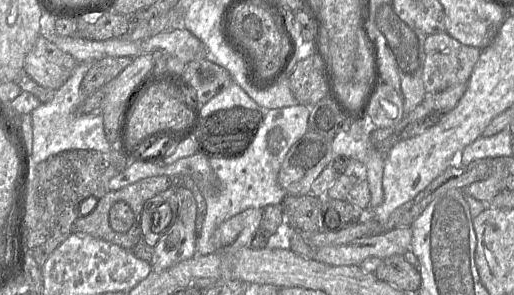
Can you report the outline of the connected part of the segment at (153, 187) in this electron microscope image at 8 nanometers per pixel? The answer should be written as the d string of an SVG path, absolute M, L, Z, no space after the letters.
M161 175L144 178L136 183L118 190L108 191L98 199L95 209L88 215L80 215L72 224L71 233L88 234L97 239L114 243L130 251L134 256L151 263L153 248L147 243L142 230L142 213L146 207L160 207L163 200L168 199L176 188L188 189L196 201L196 238L200 233L206 216L206 202L194 181L186 175Z

